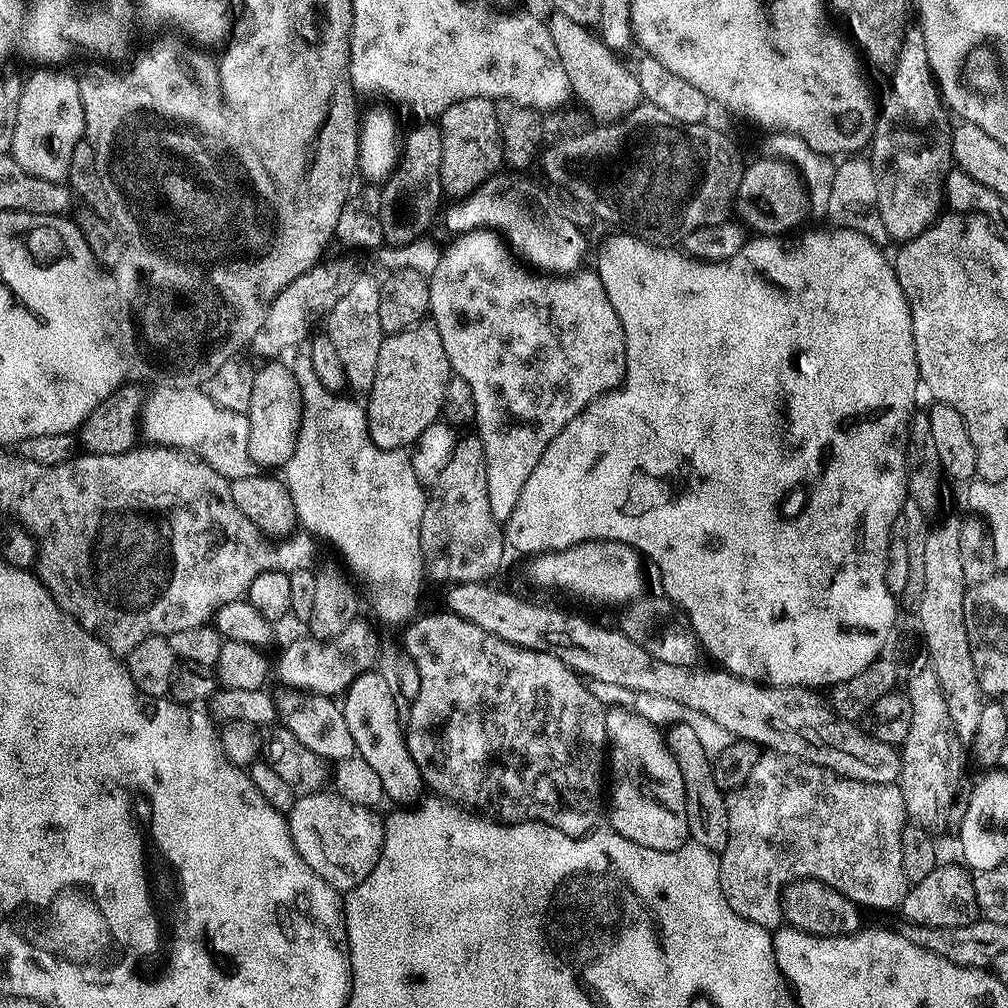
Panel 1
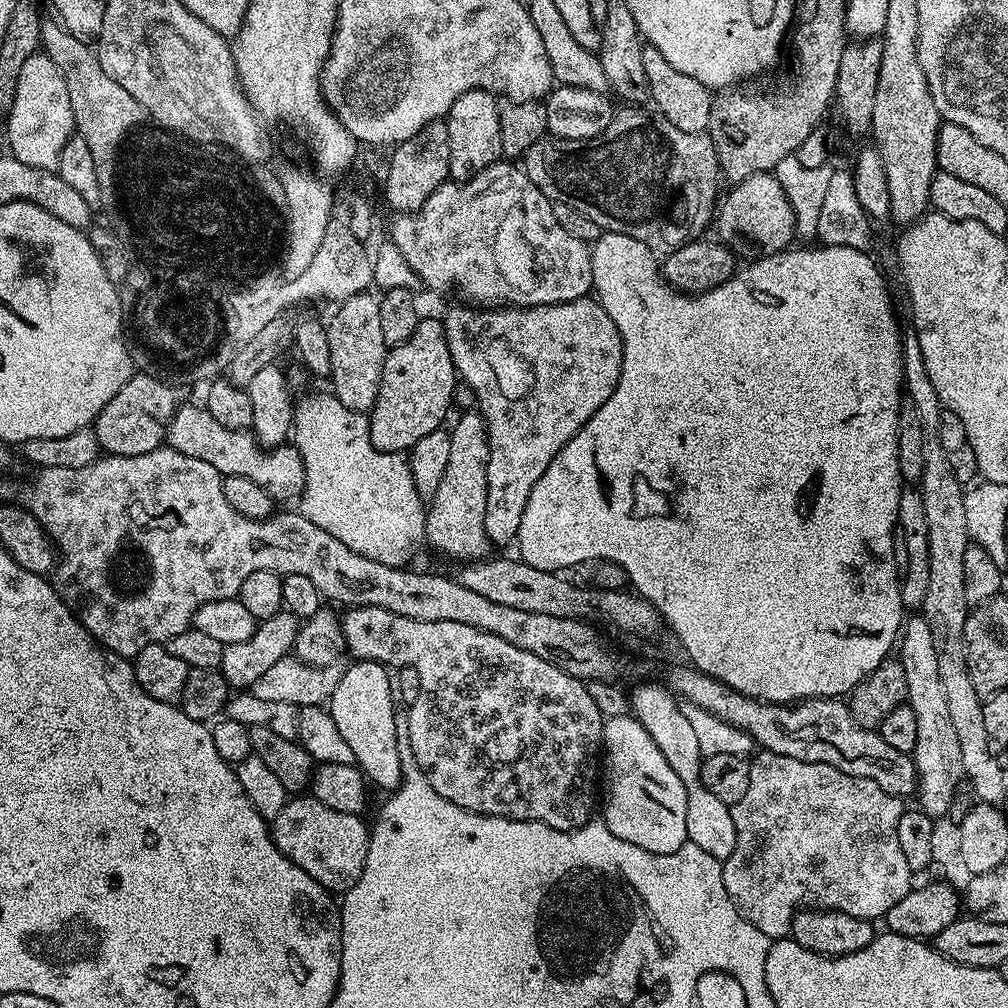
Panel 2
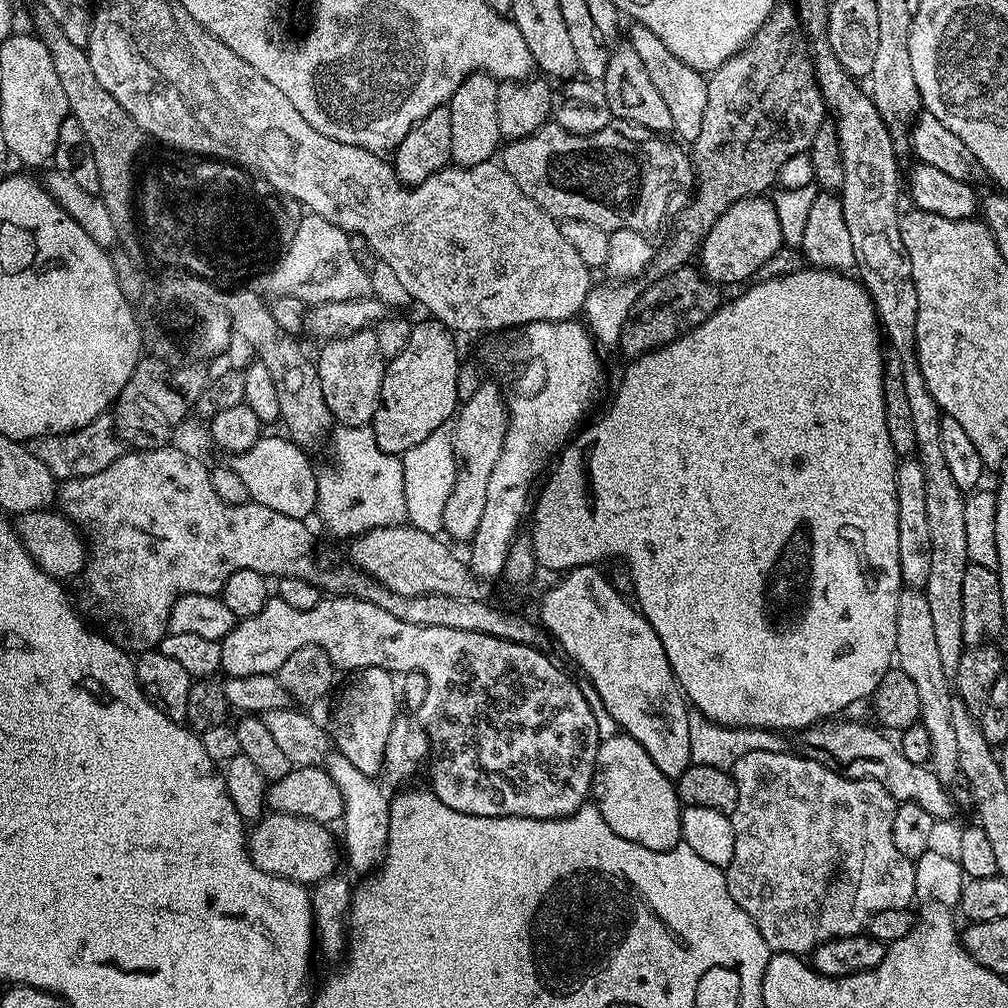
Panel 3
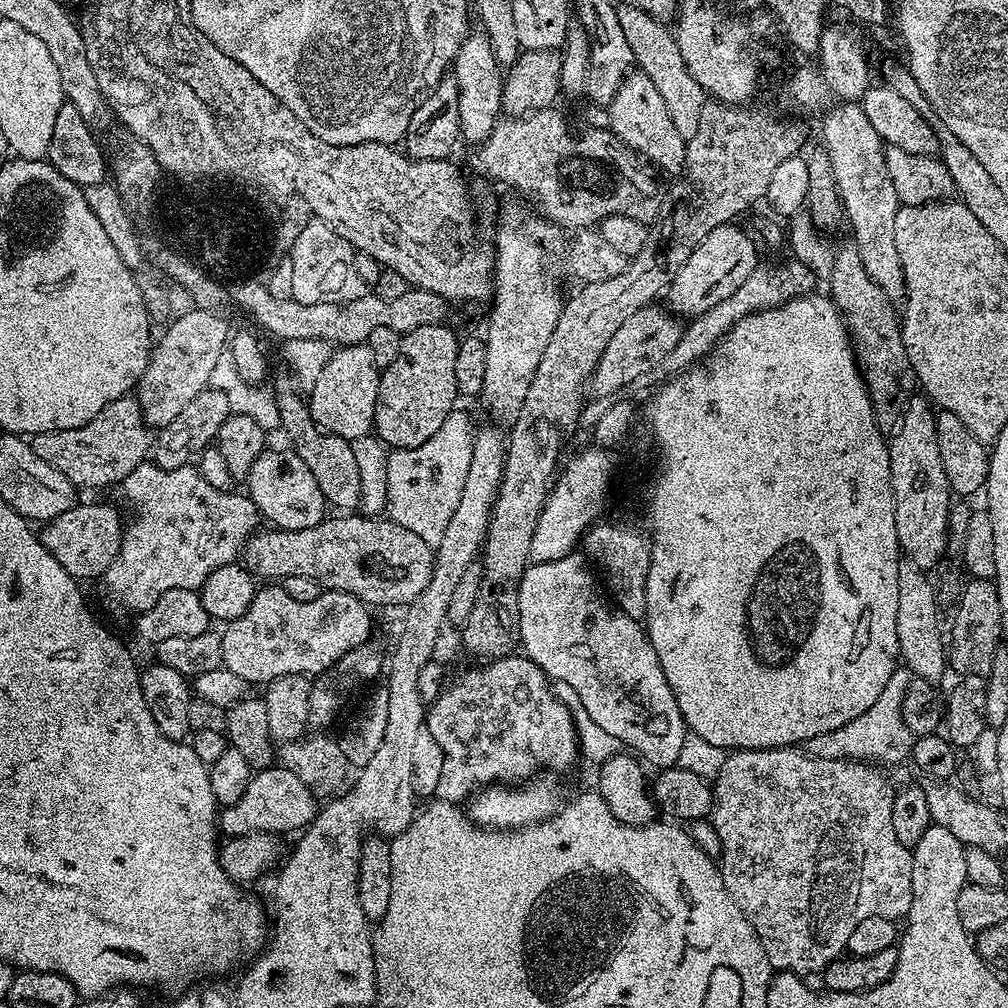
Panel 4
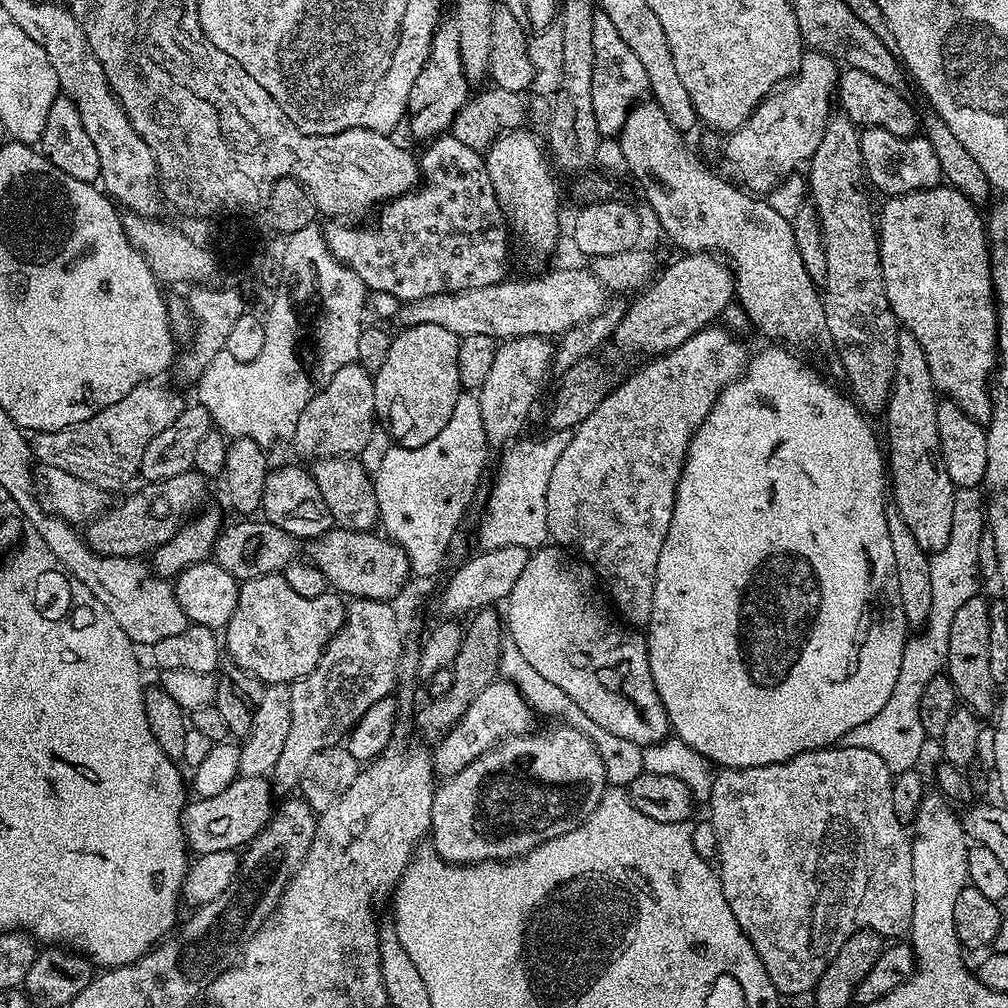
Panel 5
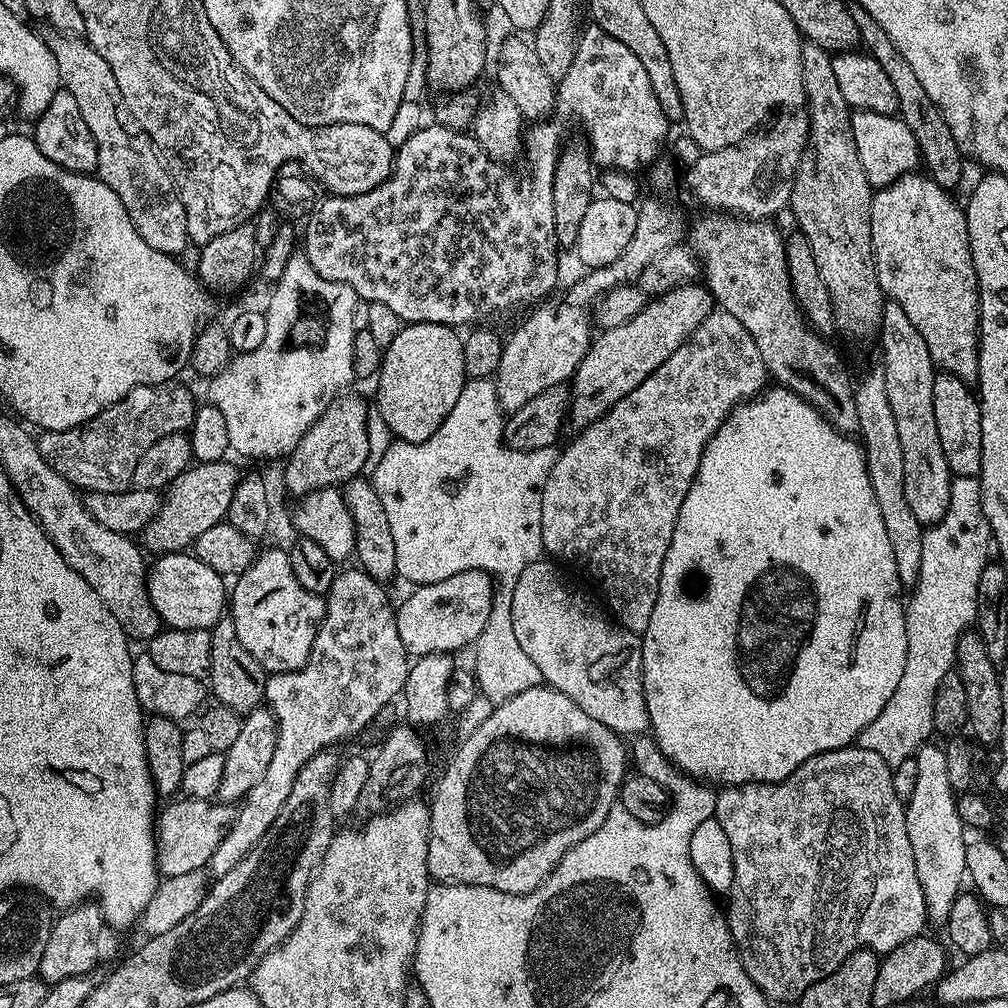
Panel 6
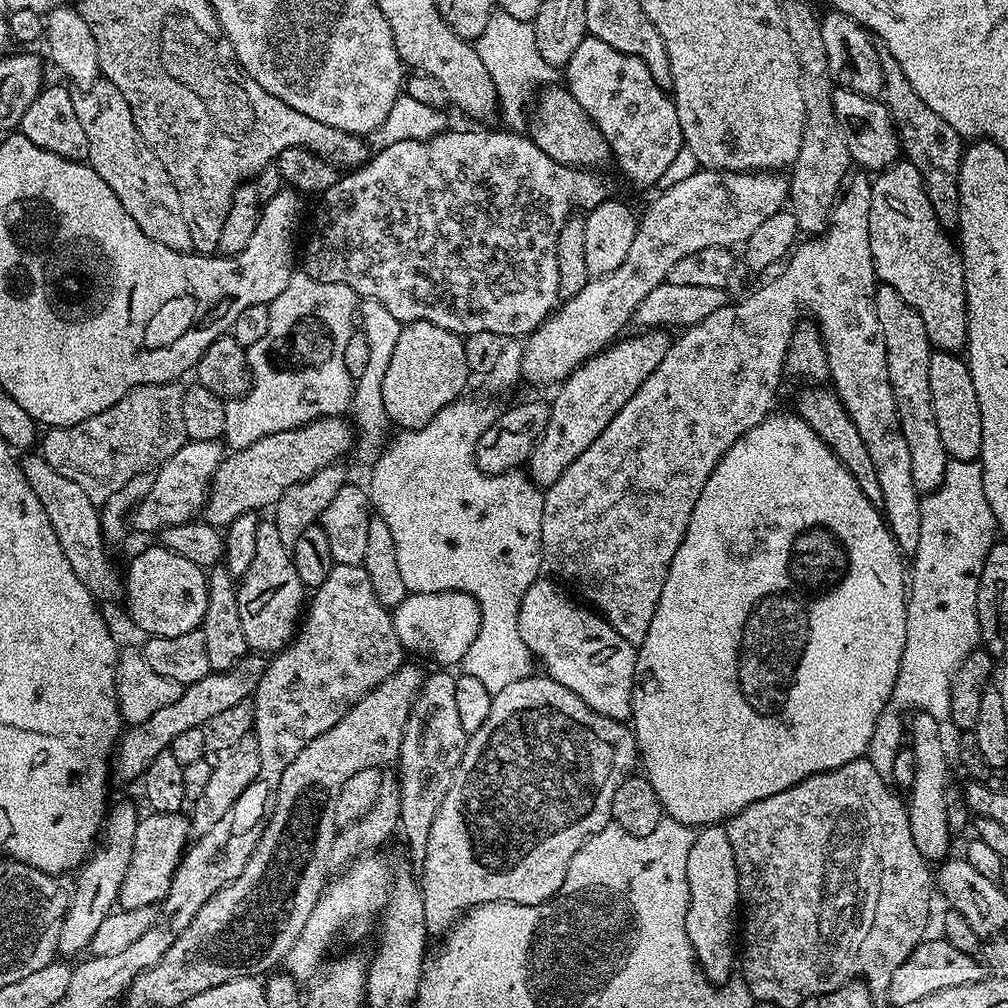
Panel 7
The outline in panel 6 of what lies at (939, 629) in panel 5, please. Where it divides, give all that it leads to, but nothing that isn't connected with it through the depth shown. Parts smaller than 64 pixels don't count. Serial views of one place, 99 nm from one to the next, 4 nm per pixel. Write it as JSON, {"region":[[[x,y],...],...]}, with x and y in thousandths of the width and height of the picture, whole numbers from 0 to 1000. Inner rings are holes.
{"region":[[[949,472],[944,478],[942,502],[938,502],[938,510],[931,519],[924,521],[915,534],[915,565],[911,578],[904,584],[905,592],[900,592],[899,606],[899,665],[895,669],[895,677],[887,685],[883,696],[875,700],[875,708],[855,724],[851,735],[852,741],[867,744],[867,748],[875,748],[880,758],[891,759],[906,753],[909,745],[922,737],[927,726],[927,688],[931,688],[931,677],[945,666],[948,658],[950,637],[957,626],[963,624],[968,617],[968,598],[970,597],[970,573],[974,565],[982,558],[980,543],[985,543],[984,524],[980,521],[978,510],[974,506],[972,478],[967,472]]]}

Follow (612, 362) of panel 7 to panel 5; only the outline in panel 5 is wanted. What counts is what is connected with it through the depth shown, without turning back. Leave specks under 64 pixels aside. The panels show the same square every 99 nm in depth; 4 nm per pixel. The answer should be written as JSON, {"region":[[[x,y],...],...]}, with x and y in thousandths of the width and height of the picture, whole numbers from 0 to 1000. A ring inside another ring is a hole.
{"region":[[[685,250],[674,255],[663,267],[656,269],[630,295],[627,303],[622,303],[619,314],[613,319],[611,329],[606,340],[619,353],[639,353],[635,355],[650,355],[658,353],[667,345],[677,343],[681,335],[692,331],[696,326],[703,324],[707,319],[713,318],[718,313],[720,305],[725,303],[730,289],[730,279],[726,277],[725,265],[717,257],[711,256],[705,250]]]}

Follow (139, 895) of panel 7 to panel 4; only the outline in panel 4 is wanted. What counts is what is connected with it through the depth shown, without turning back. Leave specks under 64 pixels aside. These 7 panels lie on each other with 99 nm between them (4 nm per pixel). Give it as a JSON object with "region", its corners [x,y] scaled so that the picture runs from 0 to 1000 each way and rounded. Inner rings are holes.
{"region":[[[271,760],[251,765],[240,792],[217,807],[216,821],[226,831],[249,825],[297,826],[310,816],[314,805],[315,791],[307,784],[304,776],[284,761]]]}

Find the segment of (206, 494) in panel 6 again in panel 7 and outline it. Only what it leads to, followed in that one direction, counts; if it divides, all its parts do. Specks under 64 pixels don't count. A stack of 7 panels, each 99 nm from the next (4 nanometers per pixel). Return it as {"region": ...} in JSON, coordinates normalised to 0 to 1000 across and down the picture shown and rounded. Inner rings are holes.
{"region":[[[320,413],[292,427],[268,431],[243,444],[227,447],[218,457],[206,484],[206,495],[200,505],[200,516],[221,525],[232,514],[245,508],[257,509],[258,504],[269,505],[288,482],[308,474],[315,466],[334,459],[350,447],[351,425],[344,416]]]}

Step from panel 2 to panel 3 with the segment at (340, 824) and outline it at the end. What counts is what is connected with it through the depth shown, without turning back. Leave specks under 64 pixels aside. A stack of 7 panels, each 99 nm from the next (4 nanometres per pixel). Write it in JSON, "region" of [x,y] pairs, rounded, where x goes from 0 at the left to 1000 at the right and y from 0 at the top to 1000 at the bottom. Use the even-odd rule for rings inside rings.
{"region":[[[267,805],[261,812],[253,814],[254,821],[245,826],[246,850],[264,867],[294,873],[303,879],[313,879],[324,869],[334,868],[333,856],[338,856],[339,841],[329,830],[330,822],[324,817],[316,817],[308,812],[292,808]]]}

